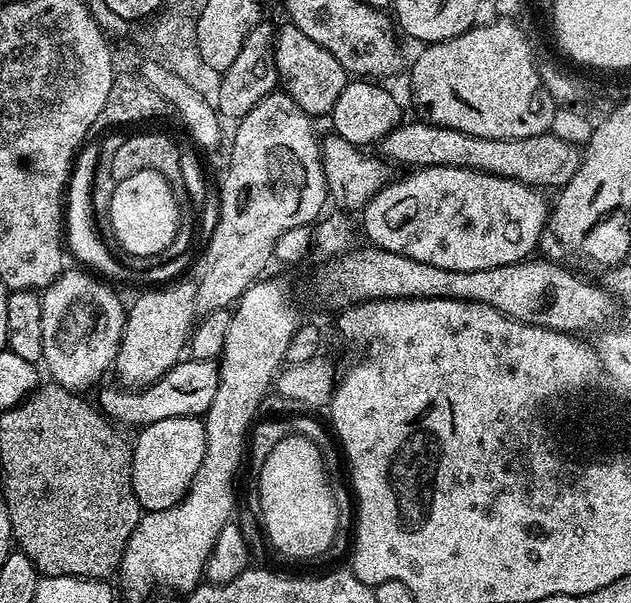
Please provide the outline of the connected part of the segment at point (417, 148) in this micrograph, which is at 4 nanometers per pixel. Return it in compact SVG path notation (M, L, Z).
M401 122L380 137L379 155L385 161L393 165L394 163L412 164L408 166L413 169L437 166L473 168L476 172L486 172L490 176L504 176L508 180L521 180L533 186L545 186L544 184L563 186L566 182L570 182L570 178L574 178L580 165L581 149L551 134L513 140L495 140L478 138L437 124L415 123Z

